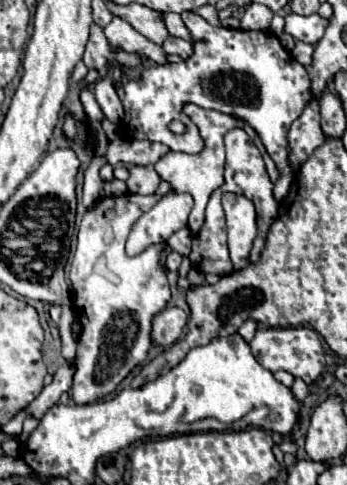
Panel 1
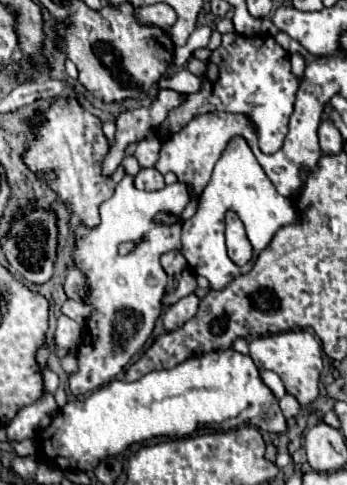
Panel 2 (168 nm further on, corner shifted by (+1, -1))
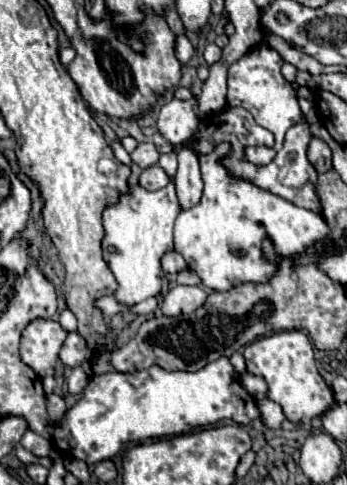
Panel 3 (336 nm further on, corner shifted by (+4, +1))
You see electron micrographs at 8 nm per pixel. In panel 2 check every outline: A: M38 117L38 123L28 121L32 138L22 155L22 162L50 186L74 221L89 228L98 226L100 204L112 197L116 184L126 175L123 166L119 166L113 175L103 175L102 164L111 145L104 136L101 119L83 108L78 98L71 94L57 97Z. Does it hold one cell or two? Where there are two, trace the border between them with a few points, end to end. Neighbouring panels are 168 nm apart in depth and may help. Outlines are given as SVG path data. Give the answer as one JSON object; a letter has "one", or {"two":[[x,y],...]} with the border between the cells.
{"A":"one"}

